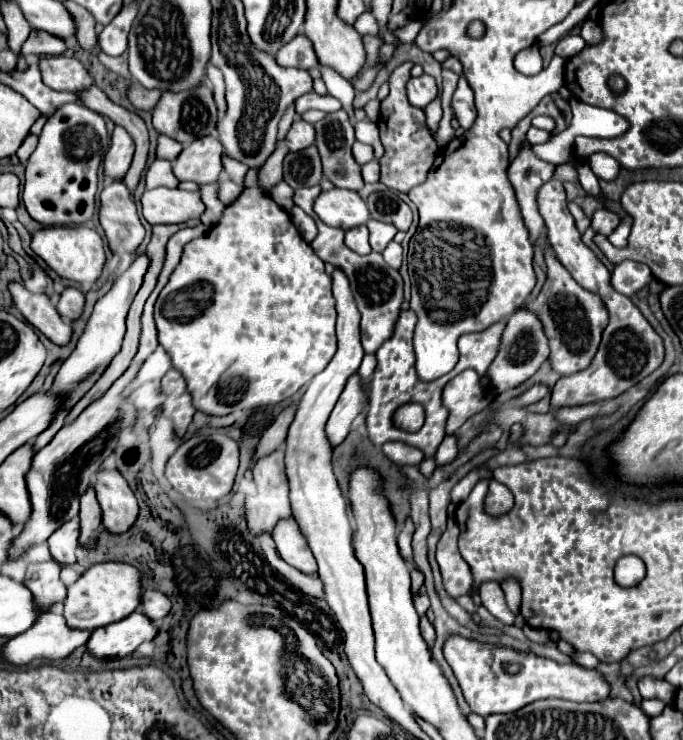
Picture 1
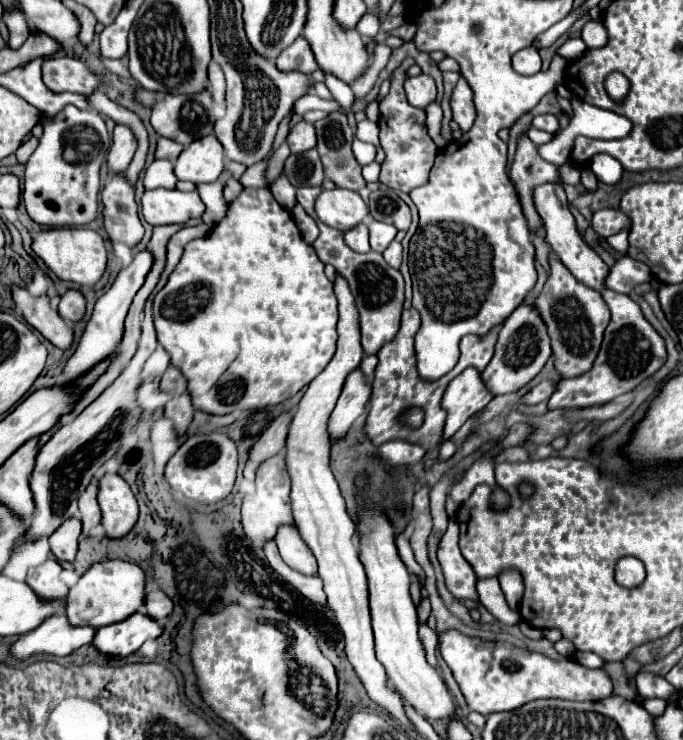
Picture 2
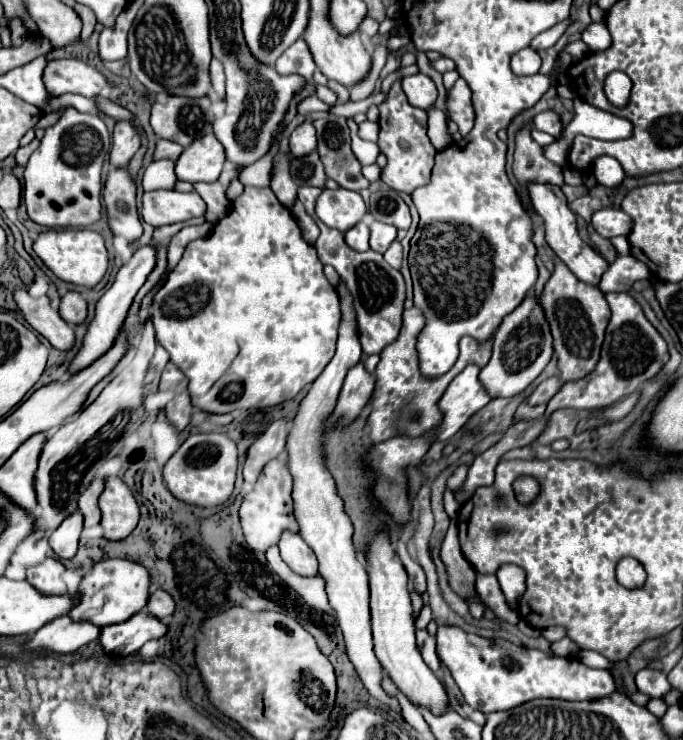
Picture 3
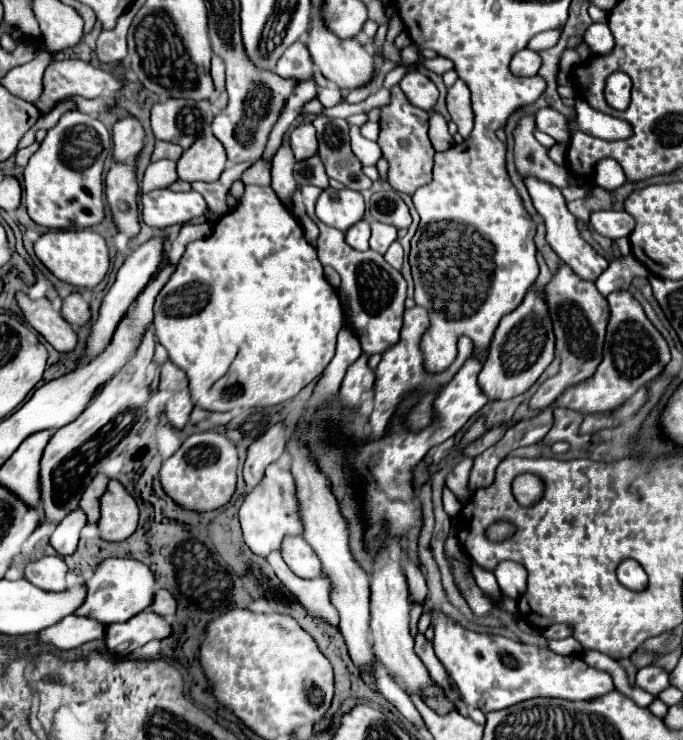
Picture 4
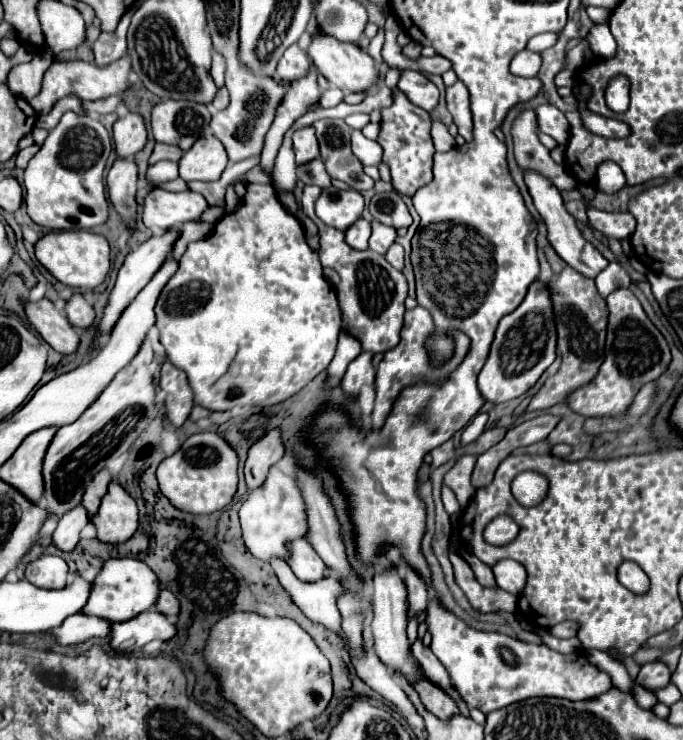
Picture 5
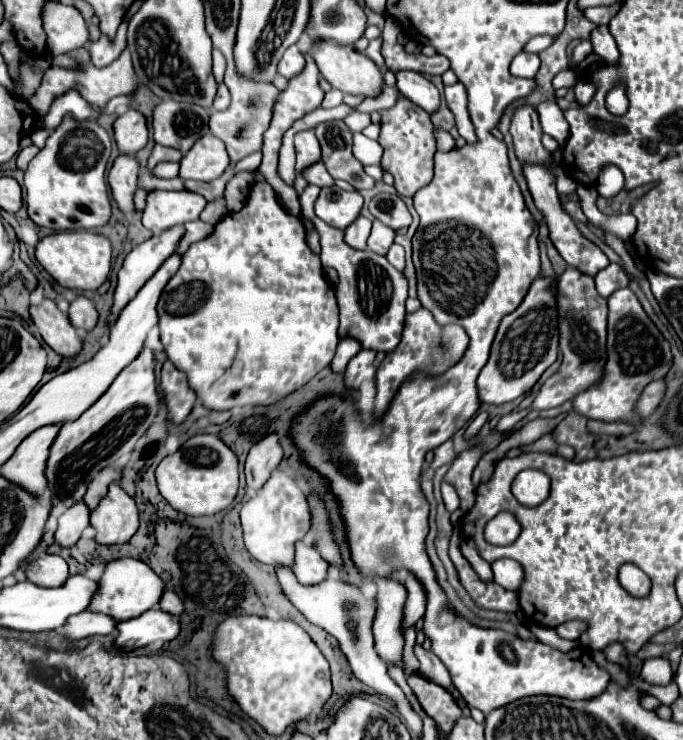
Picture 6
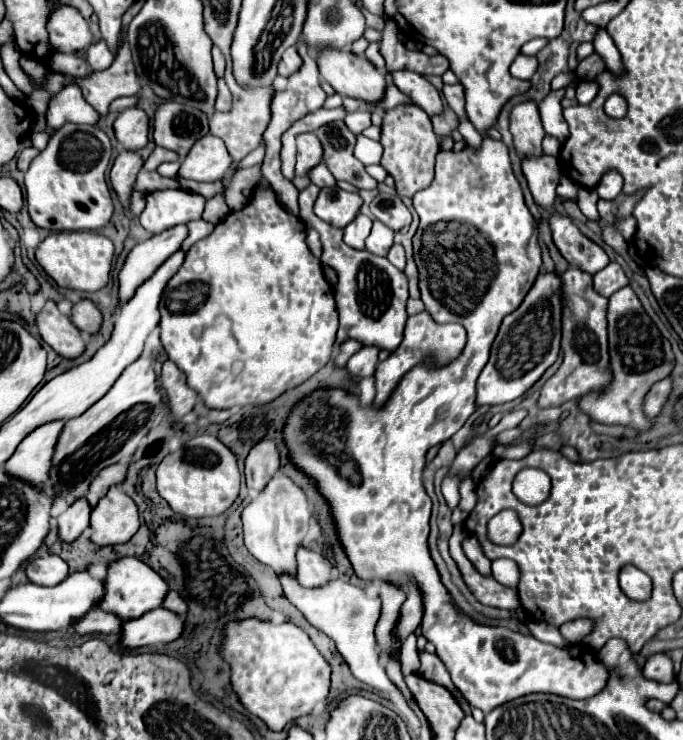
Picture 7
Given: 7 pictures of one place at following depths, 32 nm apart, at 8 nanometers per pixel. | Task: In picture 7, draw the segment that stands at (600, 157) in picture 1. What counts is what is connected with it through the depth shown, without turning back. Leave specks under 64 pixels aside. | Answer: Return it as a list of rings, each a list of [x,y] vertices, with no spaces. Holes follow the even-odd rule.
[[[608,170],[608,172],[602,176],[600,184],[596,186],[596,192],[598,192],[600,198],[604,198],[604,200],[612,200],[612,198],[616,198],[616,196],[620,194],[622,184],[624,184],[622,176],[620,176],[618,172],[614,172],[614,170]]]

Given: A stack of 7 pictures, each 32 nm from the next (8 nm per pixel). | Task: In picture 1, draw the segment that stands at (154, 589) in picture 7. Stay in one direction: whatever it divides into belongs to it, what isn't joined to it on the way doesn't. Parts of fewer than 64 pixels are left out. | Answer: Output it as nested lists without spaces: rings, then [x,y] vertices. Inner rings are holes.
[[[106,562],[86,570],[72,586],[64,600],[64,618],[70,628],[100,628],[132,614],[140,604],[140,574],[130,564]]]

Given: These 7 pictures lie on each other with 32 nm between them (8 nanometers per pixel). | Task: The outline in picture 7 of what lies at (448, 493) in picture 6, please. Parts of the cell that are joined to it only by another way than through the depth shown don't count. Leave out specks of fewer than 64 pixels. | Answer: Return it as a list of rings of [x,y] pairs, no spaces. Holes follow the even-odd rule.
[[[446,476],[444,482],[442,482],[442,496],[444,496],[444,500],[446,500],[450,510],[454,510],[458,506],[458,502],[460,502],[458,482],[460,482],[458,476]]]

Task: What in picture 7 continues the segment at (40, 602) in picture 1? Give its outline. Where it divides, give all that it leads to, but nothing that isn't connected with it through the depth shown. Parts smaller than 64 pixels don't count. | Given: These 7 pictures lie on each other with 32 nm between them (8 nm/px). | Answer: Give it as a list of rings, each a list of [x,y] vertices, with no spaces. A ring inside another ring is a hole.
[[[54,554],[38,556],[28,562],[26,566],[28,580],[38,586],[56,586],[60,580],[66,580],[68,576],[68,564]]]

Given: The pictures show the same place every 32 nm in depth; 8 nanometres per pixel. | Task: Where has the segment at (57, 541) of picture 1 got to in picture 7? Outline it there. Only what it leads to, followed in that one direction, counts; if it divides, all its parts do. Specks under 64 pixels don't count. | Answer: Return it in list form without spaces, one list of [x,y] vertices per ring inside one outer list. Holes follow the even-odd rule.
[[[80,498],[76,500],[64,514],[58,516],[58,540],[60,542],[74,542],[84,528],[88,528],[88,520],[90,520],[90,504]]]

